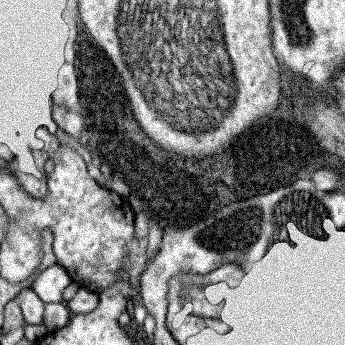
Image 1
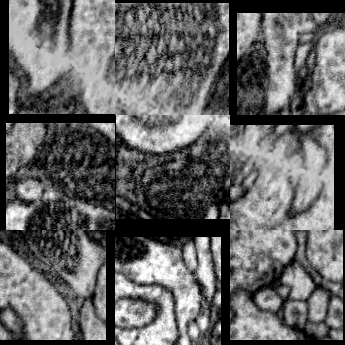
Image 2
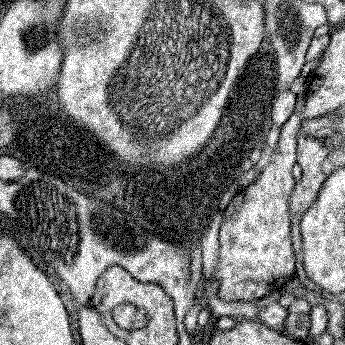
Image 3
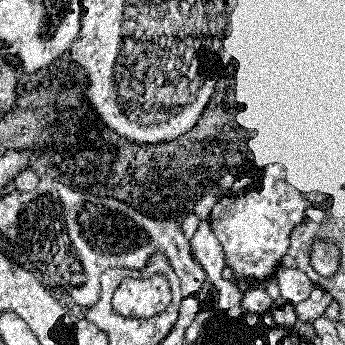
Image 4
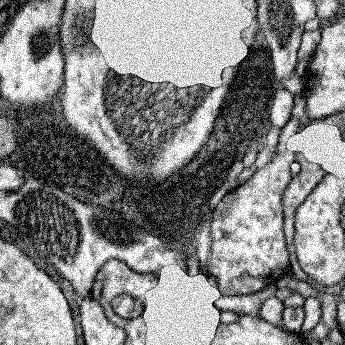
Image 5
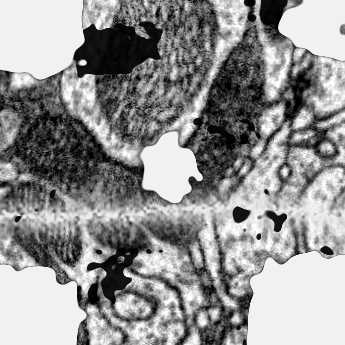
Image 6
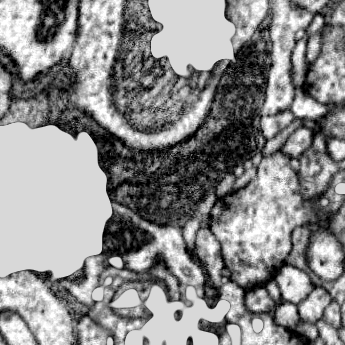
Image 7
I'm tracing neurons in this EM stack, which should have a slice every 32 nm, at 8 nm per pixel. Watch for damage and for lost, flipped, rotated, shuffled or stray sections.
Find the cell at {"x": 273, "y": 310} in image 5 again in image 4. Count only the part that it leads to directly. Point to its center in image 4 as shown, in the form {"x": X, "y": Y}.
{"x": 258, "y": 302}

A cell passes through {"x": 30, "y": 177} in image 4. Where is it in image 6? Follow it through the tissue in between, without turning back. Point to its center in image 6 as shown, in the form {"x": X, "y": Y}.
{"x": 4, "y": 171}

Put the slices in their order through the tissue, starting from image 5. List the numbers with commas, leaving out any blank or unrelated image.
5, 3, 6, 2, 1, 7, 4

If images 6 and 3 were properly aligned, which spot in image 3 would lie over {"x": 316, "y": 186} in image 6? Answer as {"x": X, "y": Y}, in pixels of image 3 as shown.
{"x": 330, "y": 194}

